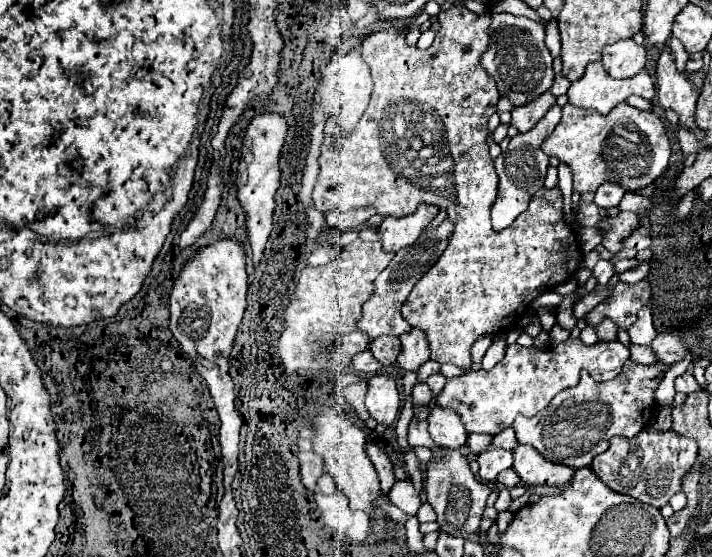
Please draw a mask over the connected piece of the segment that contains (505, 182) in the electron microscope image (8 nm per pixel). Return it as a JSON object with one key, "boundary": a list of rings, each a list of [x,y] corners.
{"boundary":[[[553,104],[553,108],[549,108],[549,114],[545,114],[535,124],[535,128],[511,138],[509,148],[495,158],[495,170],[499,174],[499,194],[491,208],[491,222],[493,222],[495,230],[503,230],[503,228],[511,226],[511,222],[527,208],[531,196],[543,186],[547,166],[549,166],[549,156],[539,146],[553,132],[553,128],[557,126],[559,120],[561,120],[561,108],[559,108],[559,104]]]}

